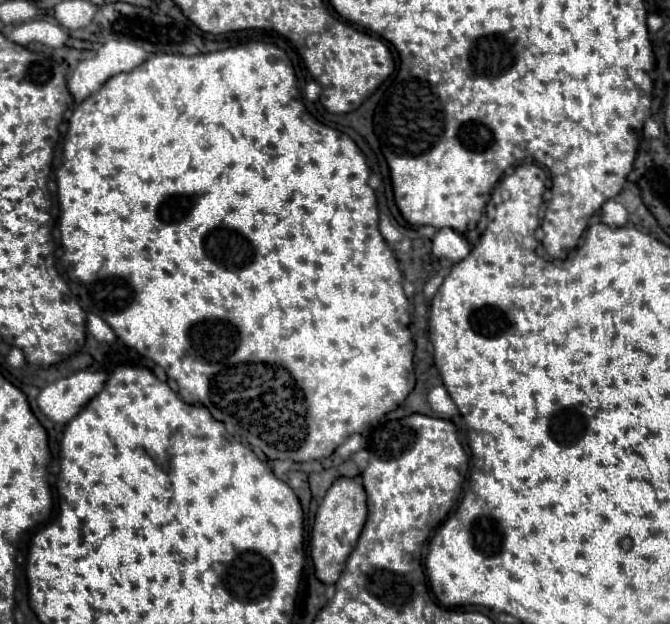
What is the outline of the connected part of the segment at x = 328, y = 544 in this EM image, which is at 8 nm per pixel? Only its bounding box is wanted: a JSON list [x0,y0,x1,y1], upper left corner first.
[311,478,367,584]

